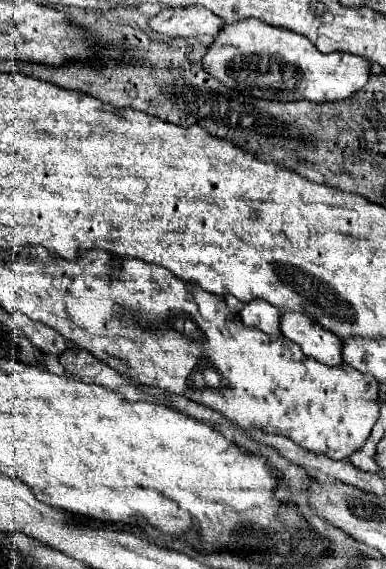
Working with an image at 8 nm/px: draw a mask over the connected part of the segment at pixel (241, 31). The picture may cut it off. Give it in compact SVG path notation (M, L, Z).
M248 19L224 25L208 47L202 69L228 89L268 101L344 101L360 91L370 73L370 63L350 53L320 53L312 41L298 33L288 33L262 21Z

